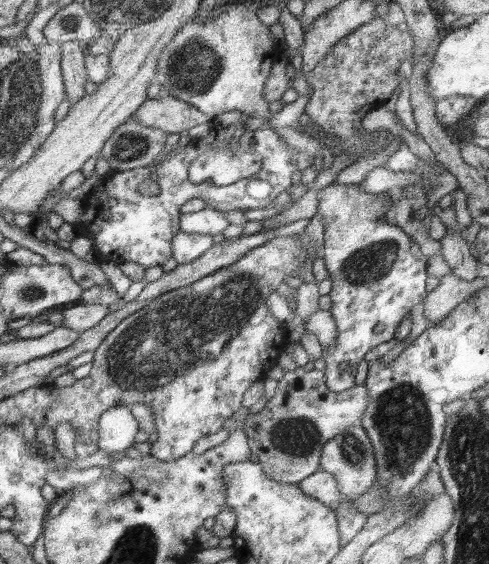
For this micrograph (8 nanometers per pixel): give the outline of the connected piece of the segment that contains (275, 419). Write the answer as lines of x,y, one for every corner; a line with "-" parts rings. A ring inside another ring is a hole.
298,367
291,371
285,370
272,399
254,415
245,417
241,427
265,475
279,483
298,484
321,470
319,461
322,445
347,427
360,426
367,404
369,391
364,384
355,384
337,393
327,387
324,372
315,369
306,371

